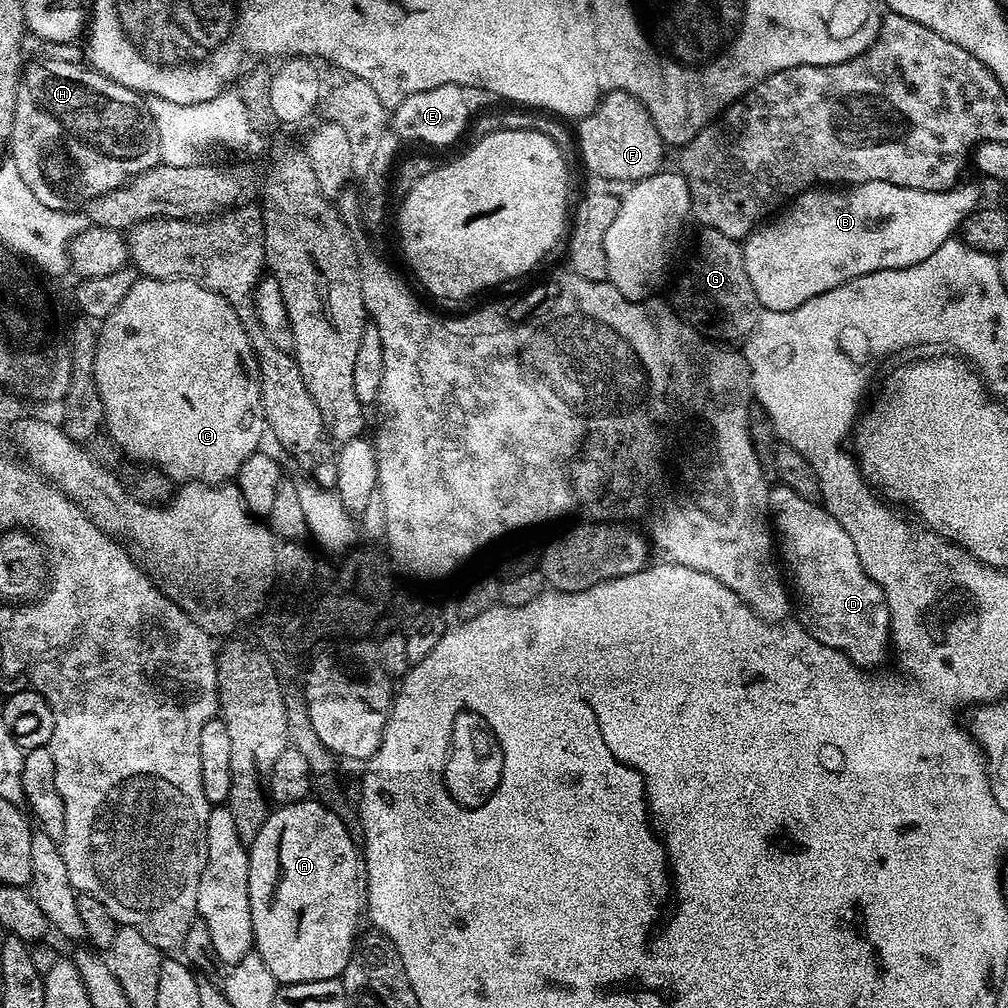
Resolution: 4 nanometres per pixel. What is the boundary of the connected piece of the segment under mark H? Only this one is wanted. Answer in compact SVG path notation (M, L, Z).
M29 59L24 65L24 73L20 75L20 81L18 82L18 110L14 110L14 130L10 141L10 149L12 148L10 158L14 162L14 166L18 166L18 174L22 174L22 182L26 182L26 186L30 186L30 191L38 197L38 202L50 206L50 210L70 212L83 209L94 198L122 186L132 177L142 174L154 165L161 163L158 130L155 129L154 118L148 109L148 100L141 93L114 82L103 72L98 72L91 66L81 64L75 64L72 60Z

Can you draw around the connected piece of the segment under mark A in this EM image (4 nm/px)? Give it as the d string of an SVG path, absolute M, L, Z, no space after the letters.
M315 798L297 804L285 804L269 811L262 830L258 830L258 838L251 840L248 848L248 889L254 950L260 955L262 962L266 962L270 974L274 974L277 985L335 980L343 977L344 968L350 962L352 949L355 948L358 939L356 927L360 924L360 916L362 920L362 852L354 846L354 842L350 842L350 834L346 834L346 826L342 826L338 814L334 814Z

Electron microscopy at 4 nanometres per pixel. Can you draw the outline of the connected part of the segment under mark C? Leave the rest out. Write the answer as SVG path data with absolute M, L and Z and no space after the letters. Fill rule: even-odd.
M138 278L126 298L118 302L118 310L110 314L99 325L94 354L94 378L98 386L98 394L104 407L104 423L108 435L118 442L121 453L137 462L153 464L162 470L174 482L199 482L201 484L227 484L242 470L242 462L250 458L261 447L260 439L266 436L264 407L260 393L260 371L256 368L256 355L252 352L252 344L248 340L248 331L238 318L235 308L228 303L225 296L214 290L203 288L193 280L149 280Z

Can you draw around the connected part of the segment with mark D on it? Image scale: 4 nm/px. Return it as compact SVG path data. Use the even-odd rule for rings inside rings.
M777 483L770 492L770 516L782 545L783 563L786 568L788 563L788 568L792 571L790 588L794 593L794 604L798 612L800 608L799 623L804 631L809 632L818 642L822 642L822 646L845 652L858 668L873 670L872 668L878 667L887 656L889 659L892 615L886 602L886 594L882 594L878 582L874 582L867 568L862 566L850 534L846 534L839 520L834 519L827 508L817 501L802 498L802 494L796 494L781 483Z

